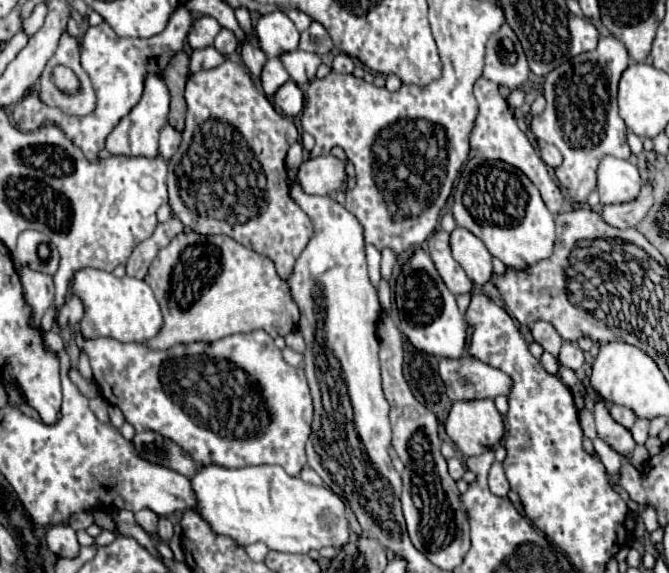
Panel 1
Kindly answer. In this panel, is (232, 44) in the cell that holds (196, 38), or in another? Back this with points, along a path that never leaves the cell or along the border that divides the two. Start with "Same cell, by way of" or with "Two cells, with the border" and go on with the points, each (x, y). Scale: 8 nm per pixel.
Two cells, with the border (213, 46), (216, 35), (218, 35), (218, 33), (223, 28)

